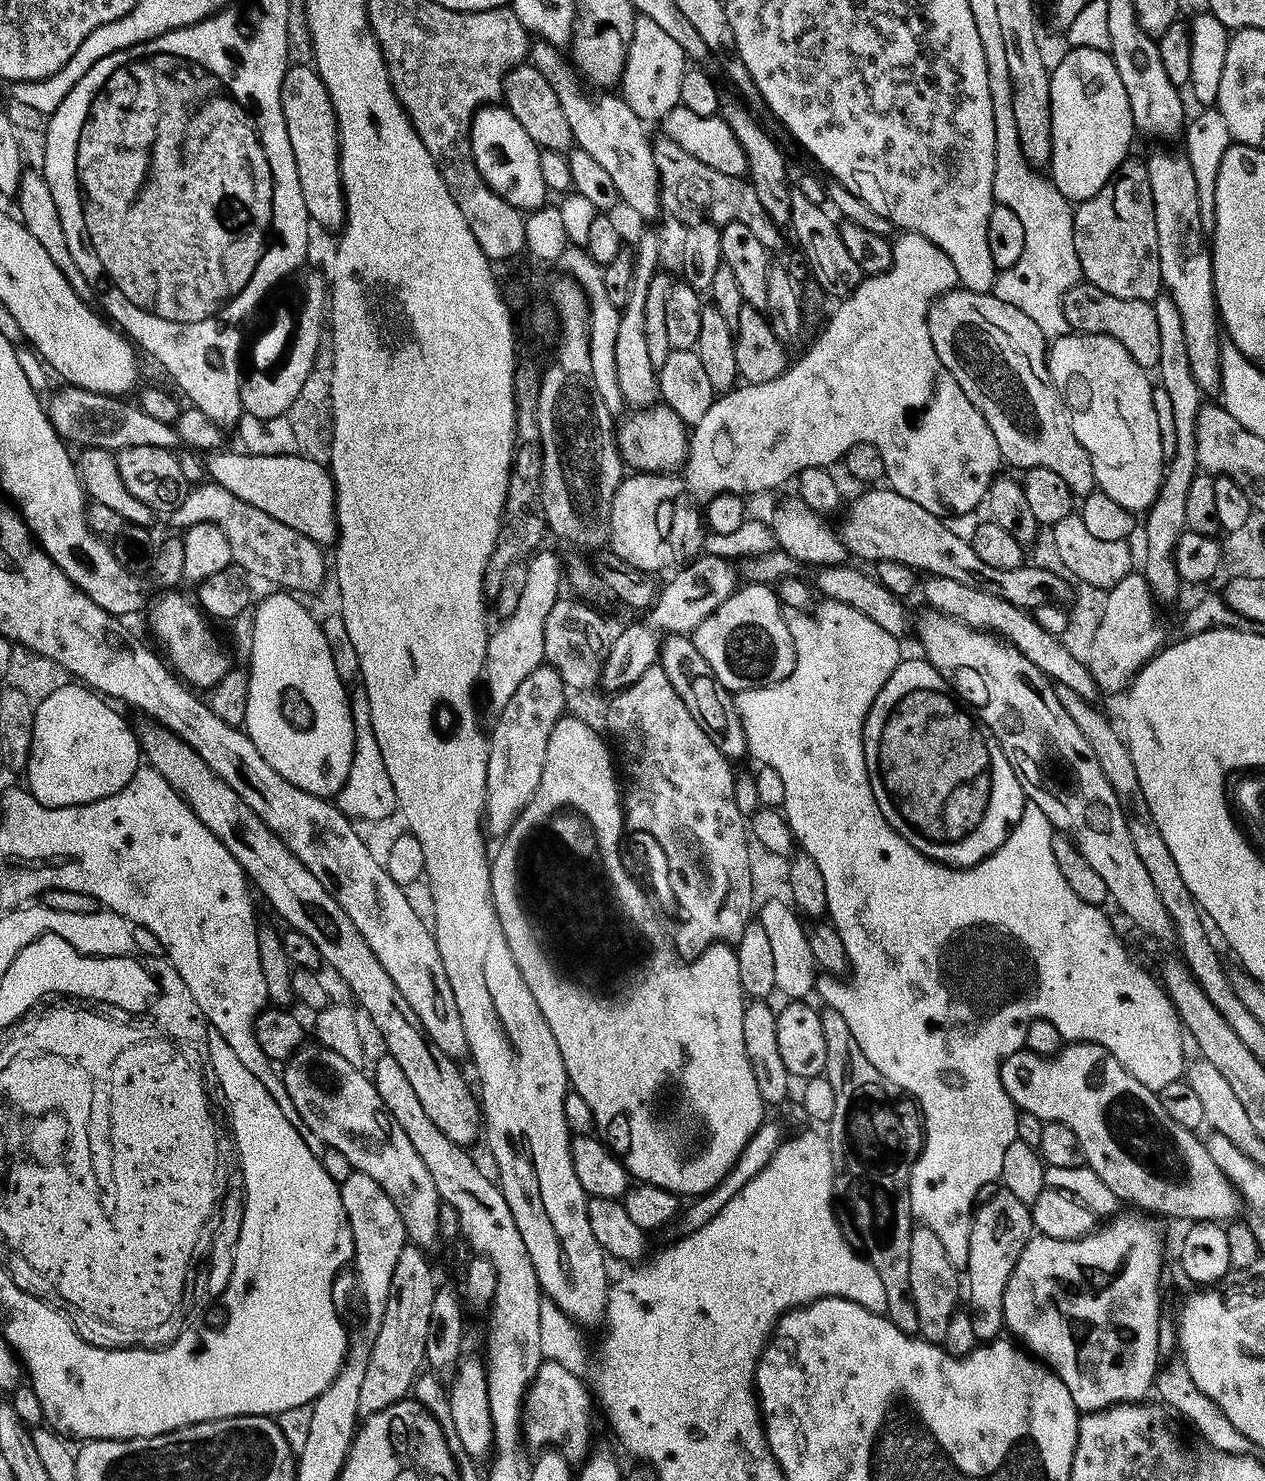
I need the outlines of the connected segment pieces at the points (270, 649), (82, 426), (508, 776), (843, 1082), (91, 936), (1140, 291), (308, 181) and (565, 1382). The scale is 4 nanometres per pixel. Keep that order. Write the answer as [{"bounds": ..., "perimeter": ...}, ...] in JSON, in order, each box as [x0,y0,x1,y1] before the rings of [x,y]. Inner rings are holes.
[{"bounds":[242,590,355,798],"perimeter":[[[280,590],[273,591],[273,593],[273,596],[266,597],[260,605],[257,603],[254,608],[252,618],[253,652],[250,663],[246,668],[248,673],[248,701],[246,702],[246,718],[244,719],[242,728],[254,742],[258,754],[262,754],[262,758],[266,758],[266,762],[270,762],[270,766],[274,766],[274,770],[278,770],[278,774],[282,774],[282,778],[294,782],[294,786],[298,786],[310,794],[332,798],[342,790],[344,783],[347,781],[350,774],[352,755],[355,752],[355,728],[349,704],[350,692],[346,684],[340,680],[338,672],[335,670],[334,658],[331,657],[331,650],[330,646],[327,645],[326,634],[323,633],[321,623],[316,620],[315,615],[309,609],[307,612],[296,601],[299,599],[295,595],[285,594]]]},{"bounds":[46,385,181,452],"perimeter":[[[72,385],[61,387],[46,404],[51,424],[63,441],[78,448],[100,448],[119,452],[130,446],[154,446],[168,451],[177,449],[181,441],[175,427],[146,414],[139,405],[128,404],[119,397],[98,395]]]},{"bounds":[483,666,566,837],"perimeter":[[[541,666],[535,668],[522,682],[522,686],[518,686],[514,694],[503,701],[504,709],[501,710],[492,732],[490,731],[488,741],[483,827],[489,837],[505,836],[512,824],[521,819],[528,803],[532,801],[532,795],[538,790],[538,782],[542,778],[542,766],[546,762],[546,746],[550,742],[550,730],[554,730],[554,726],[566,712],[564,695],[566,695],[566,689],[560,673],[555,668]]]},{"bounds":[820,1007,922,1336],"perimeter":[[[825,1007],[820,1012],[822,1035],[826,1037],[826,1066],[823,1075],[827,1076],[830,1087],[834,1090],[834,1114],[826,1125],[828,1149],[832,1151],[832,1187],[837,1201],[844,1203],[844,1208],[856,1219],[860,1227],[860,1236],[864,1239],[863,1255],[868,1264],[874,1266],[886,1294],[886,1315],[902,1334],[914,1336],[919,1333],[918,1309],[914,1306],[914,1290],[910,1290],[910,1234],[914,1227],[914,1217],[910,1206],[910,1178],[912,1165],[920,1156],[922,1147],[918,1135],[918,1116],[911,1103],[900,1104],[896,1101],[897,1089],[888,1083],[888,1079],[876,1069],[874,1062],[862,1054],[846,1018],[838,1010]],[[904,1148],[906,1164],[884,1164],[887,1160],[896,1160]]]},{"bounds":[16,906,136,956],"perimeter":[[[21,906],[16,912],[20,915],[20,945],[24,948],[46,934],[58,934],[58,938],[66,938],[71,944],[77,945],[84,956],[127,956],[136,944],[132,937],[133,925],[116,912],[62,913],[43,906]]]},{"bounds":[1072,158,1161,301],"perimeter":[[[1129,158],[1094,194],[1094,198],[1079,201],[1072,213],[1074,218],[1074,250],[1078,254],[1080,275],[1087,283],[1114,294],[1123,300],[1155,301],[1161,295],[1160,259],[1158,258],[1158,230],[1154,226],[1154,198],[1148,181],[1148,165]]]},{"bounds":[280,63,346,234],"perimeter":[[[311,63],[296,64],[289,67],[280,83],[280,101],[282,114],[286,118],[286,134],[290,134],[290,150],[294,150],[294,166],[298,174],[298,182],[302,186],[302,202],[306,202],[309,221],[320,228],[329,228],[333,234],[341,231],[346,220],[344,211],[344,188],[340,184],[340,132],[336,129],[336,115],[330,94],[320,81],[315,67]]]},{"bounds":[522,1360,592,1462],"perimeter":[[[544,1360],[538,1374],[532,1380],[528,1392],[524,1395],[524,1410],[522,1413],[522,1431],[524,1439],[533,1449],[559,1450],[569,1462],[580,1462],[589,1455],[588,1443],[592,1440],[592,1396],[581,1377],[553,1360]]]}]

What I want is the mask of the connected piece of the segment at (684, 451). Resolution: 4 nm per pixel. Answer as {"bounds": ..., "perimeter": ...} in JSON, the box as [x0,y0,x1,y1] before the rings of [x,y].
{"bounds":[615,402,690,473],"perimeter":[[[657,402],[650,408],[638,408],[627,413],[624,421],[619,421],[615,429],[616,445],[620,448],[620,456],[629,469],[636,472],[666,472],[675,473],[683,465],[688,455],[690,432],[670,410],[668,405]]]}

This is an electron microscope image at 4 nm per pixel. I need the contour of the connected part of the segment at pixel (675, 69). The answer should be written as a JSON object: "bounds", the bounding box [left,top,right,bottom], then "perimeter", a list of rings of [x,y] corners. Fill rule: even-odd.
{"bounds":[619,15,686,122],"perimeter":[[[637,15],[636,25],[632,31],[632,41],[628,47],[628,57],[624,63],[624,74],[620,78],[619,91],[624,97],[626,106],[638,114],[638,118],[645,122],[663,121],[670,110],[674,110],[680,103],[682,90],[682,74],[686,71],[686,57],[682,46],[650,22],[650,18]]]}

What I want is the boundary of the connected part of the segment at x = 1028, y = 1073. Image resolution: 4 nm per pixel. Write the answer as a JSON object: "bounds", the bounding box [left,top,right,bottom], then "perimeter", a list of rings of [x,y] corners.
{"bounds":[1000,1042,1242,1222],"perimeter":[[[1068,1042],[1054,1056],[1021,1050],[1000,1063],[1000,1077],[1006,1094],[1021,1113],[1036,1115],[1043,1122],[1070,1126],[1083,1163],[1110,1186],[1117,1201],[1124,1203],[1125,1200],[1128,1203],[1125,1205],[1144,1214],[1173,1216],[1183,1222],[1232,1222],[1237,1219],[1236,1211],[1242,1208],[1241,1198],[1222,1170],[1214,1166],[1210,1154],[1206,1154],[1203,1139],[1199,1135],[1196,1137],[1193,1129],[1178,1126],[1178,1122],[1162,1110],[1159,1095],[1142,1086],[1142,1082],[1128,1073],[1102,1045]]]}

